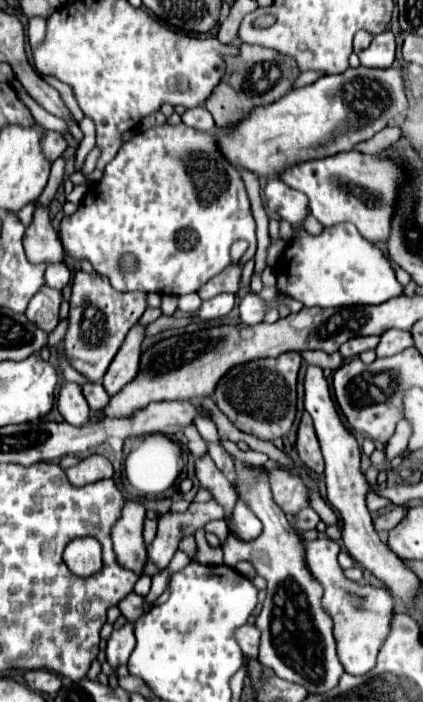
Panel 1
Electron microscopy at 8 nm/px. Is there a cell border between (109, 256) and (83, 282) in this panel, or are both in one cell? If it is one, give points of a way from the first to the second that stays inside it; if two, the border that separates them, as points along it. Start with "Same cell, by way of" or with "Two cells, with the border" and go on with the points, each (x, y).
Two cells, with the border (95, 274), (106, 276), (107, 280), (110, 280), (112, 287), (114, 287), (114, 289), (117, 289), (118, 291), (144, 292), (147, 294)

